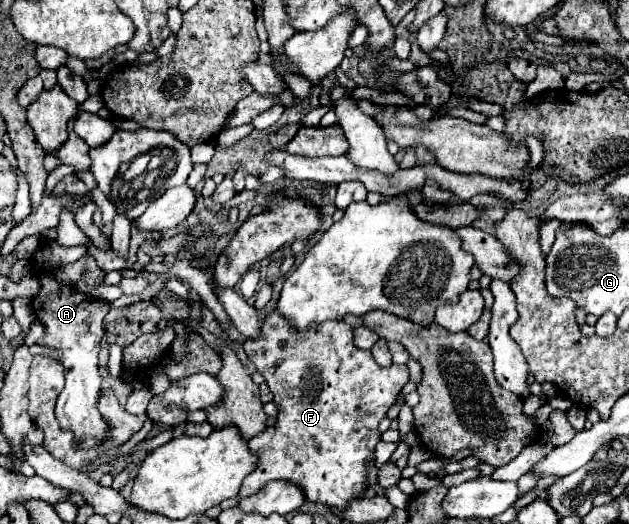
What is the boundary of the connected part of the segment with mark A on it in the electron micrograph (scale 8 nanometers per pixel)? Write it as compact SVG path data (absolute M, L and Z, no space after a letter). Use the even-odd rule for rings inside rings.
M32 258L32 268L40 282L40 292L36 298L32 298L32 310L36 318L42 322L42 326L46 328L44 336L36 344L58 350L60 362L64 364L64 370L66 370L66 386L62 394L58 396L56 418L64 428L74 432L78 446L84 446L84 450L96 448L110 434L110 428L104 426L104 418L100 416L96 408L98 388L102 382L98 374L98 348L104 334L102 320L110 310L110 302L86 296L78 292L76 286L72 284L58 282L54 278L56 268L44 266L44 262L38 262Z

